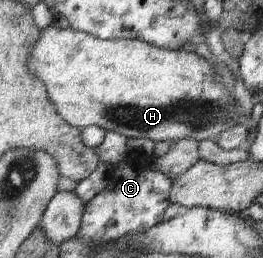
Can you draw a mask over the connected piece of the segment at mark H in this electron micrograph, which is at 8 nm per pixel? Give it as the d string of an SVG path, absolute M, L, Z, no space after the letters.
M53 24L40 32L36 43L30 49L28 58L28 67L30 71L38 76L40 81L43 81L44 87L48 92L48 97L51 99L56 111L67 121L67 124L80 128L81 130L87 126L99 126L106 131L111 131L124 137L131 139L149 139L154 143L159 140L165 140L169 143L180 141L181 139L193 139L199 141L217 141L220 134L239 124L247 123L247 117L244 115L241 107L235 103L233 93L222 83L219 73L215 67L203 57L200 57L195 52L172 51L162 48L157 48L152 44L146 43L139 39L100 39L96 36L76 31L75 29L58 29Z

